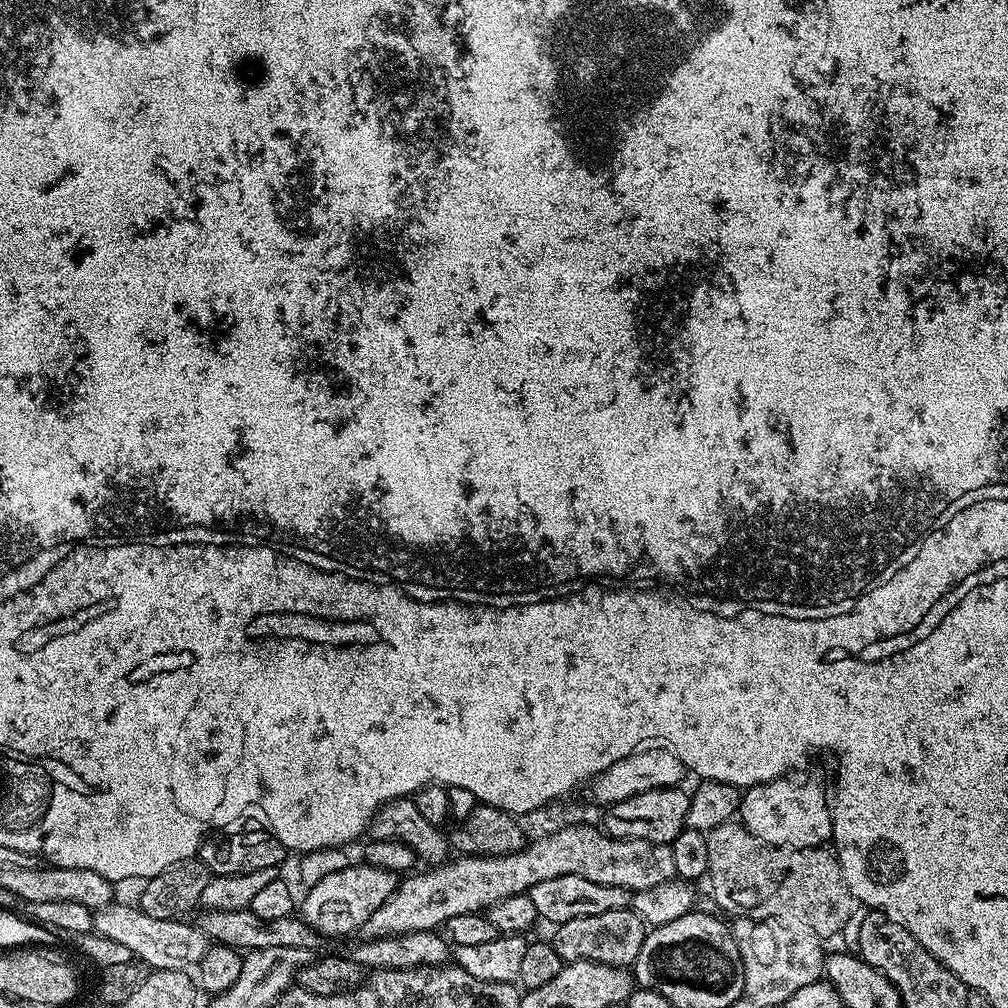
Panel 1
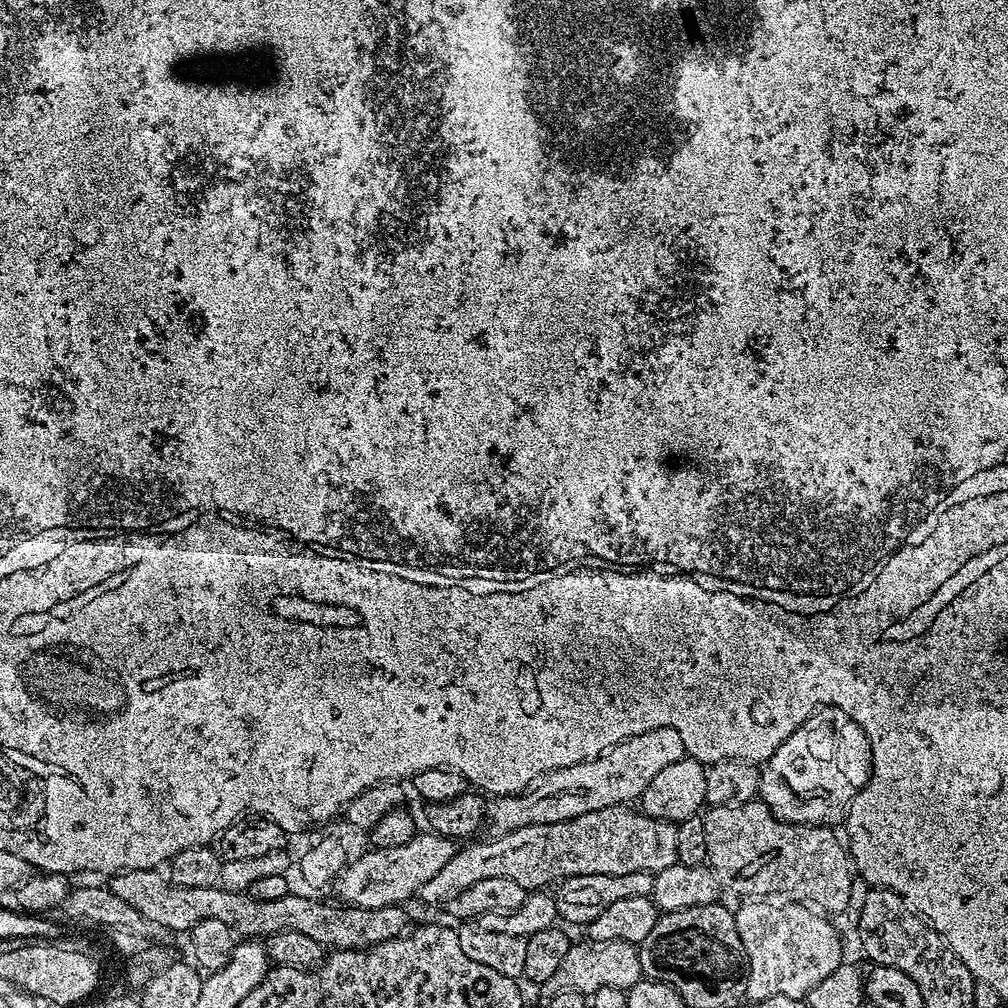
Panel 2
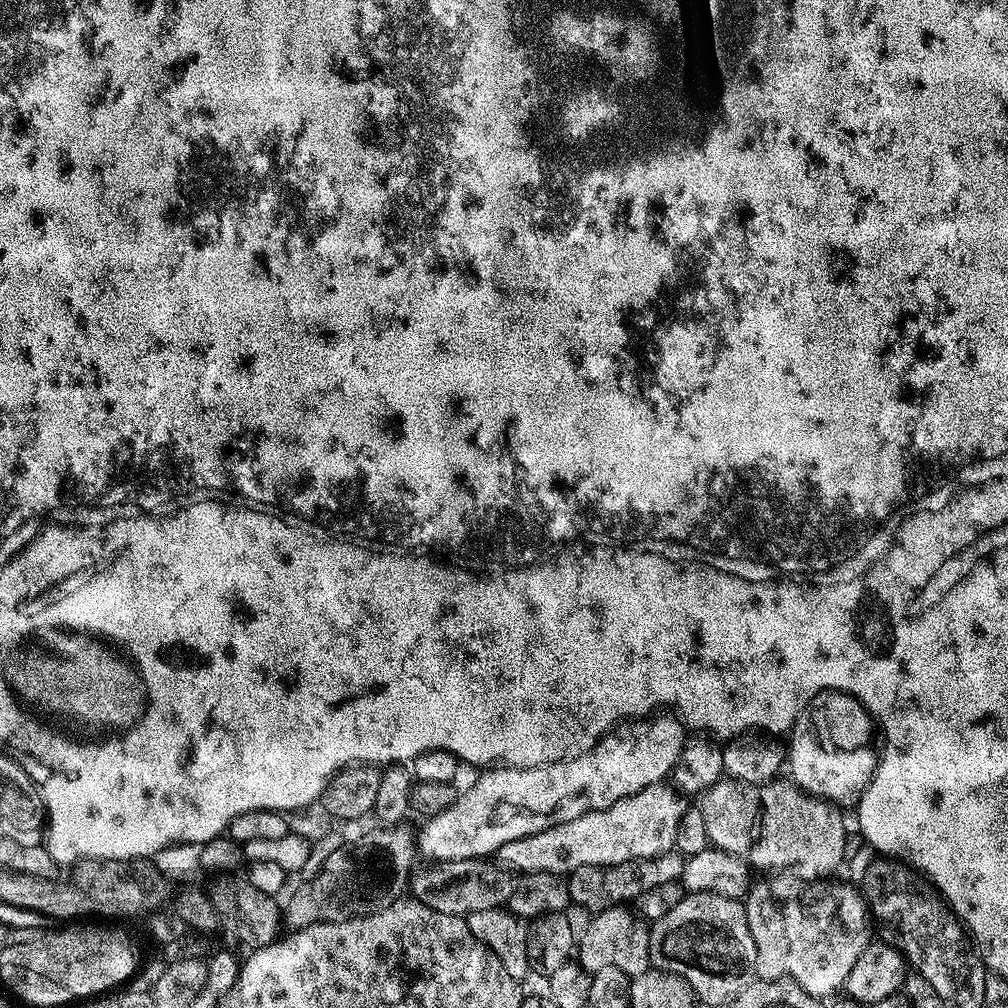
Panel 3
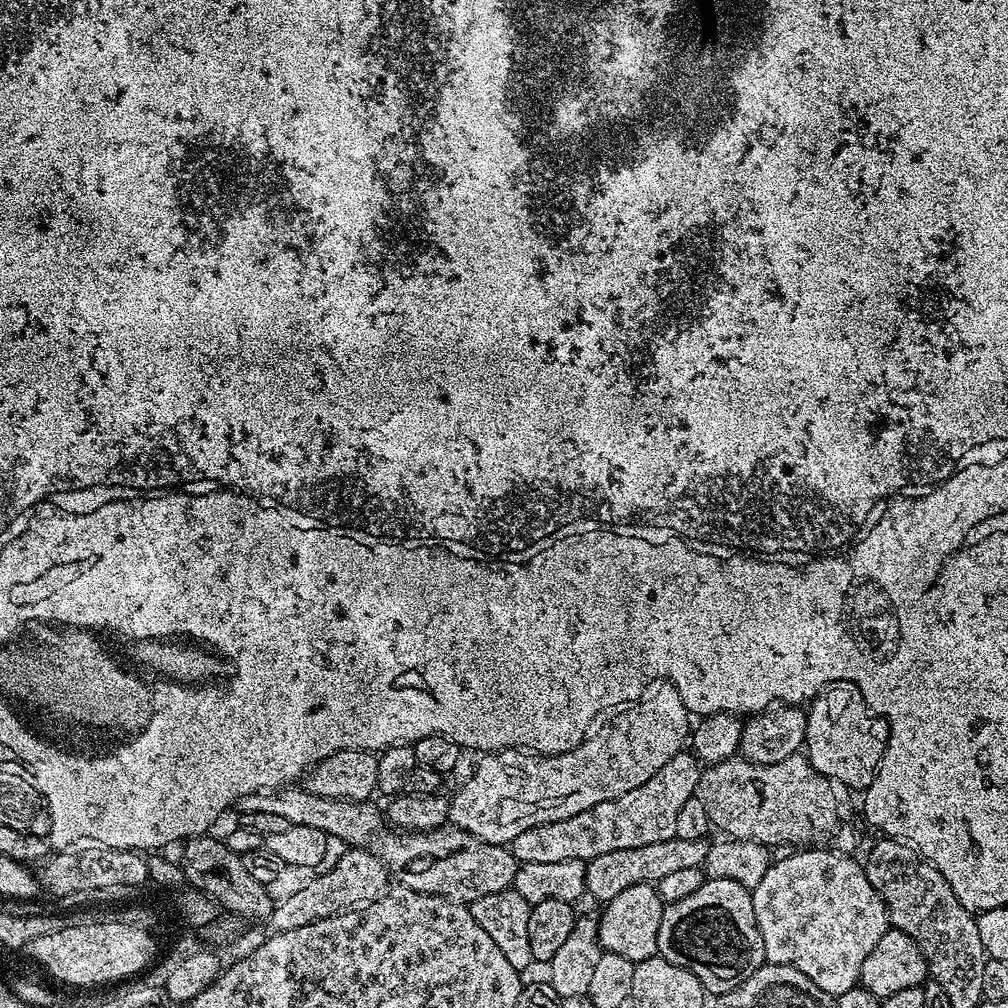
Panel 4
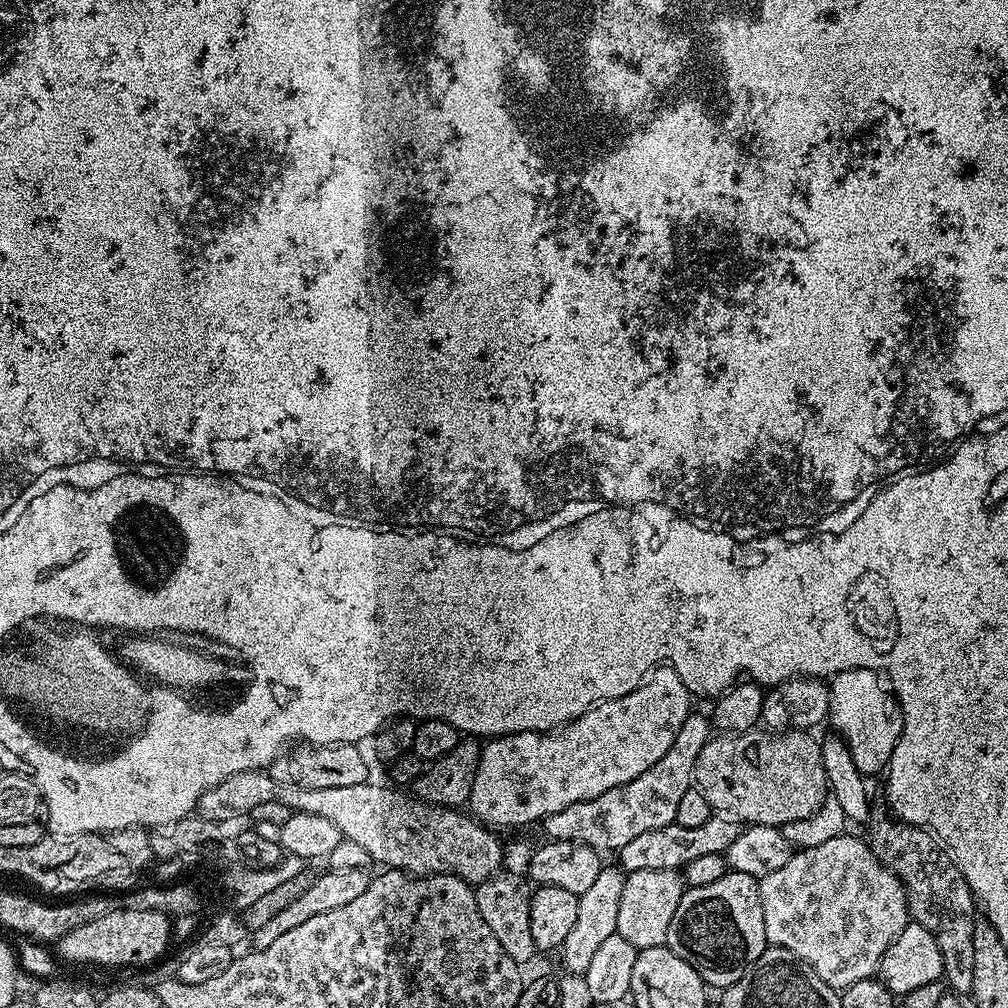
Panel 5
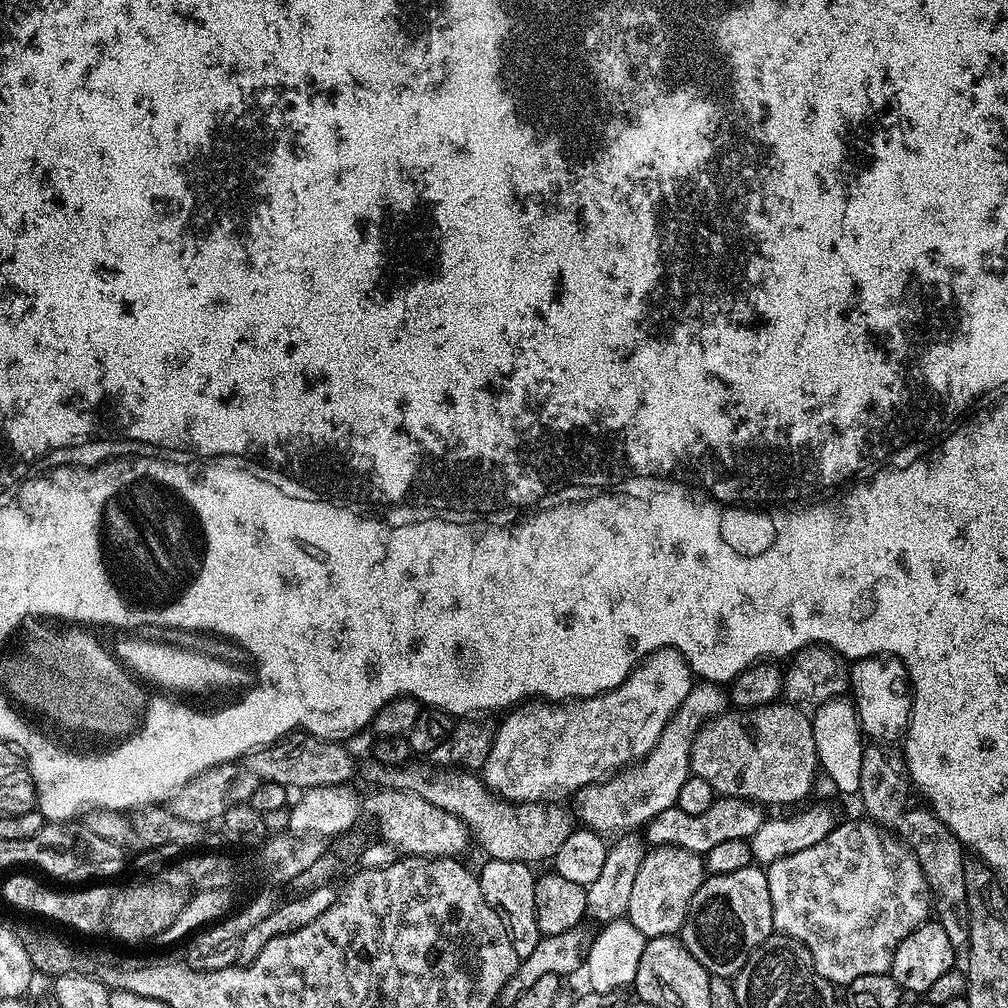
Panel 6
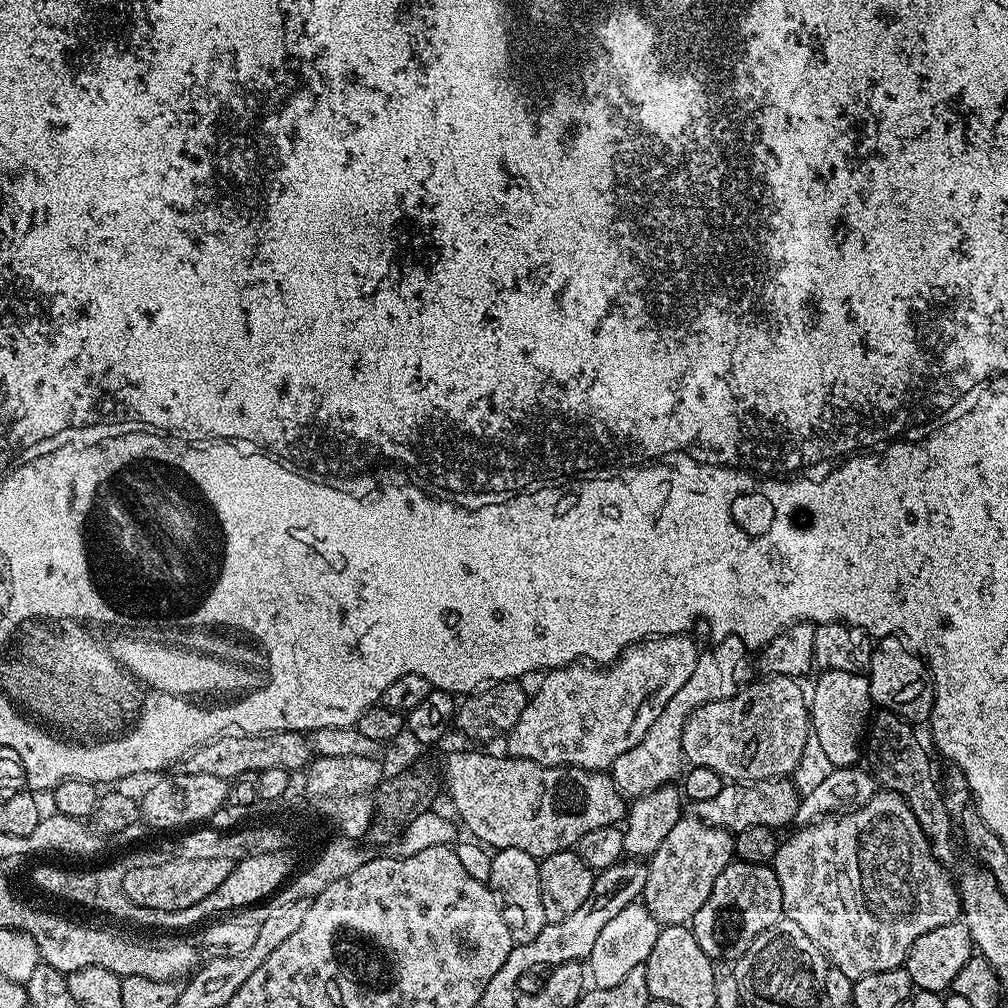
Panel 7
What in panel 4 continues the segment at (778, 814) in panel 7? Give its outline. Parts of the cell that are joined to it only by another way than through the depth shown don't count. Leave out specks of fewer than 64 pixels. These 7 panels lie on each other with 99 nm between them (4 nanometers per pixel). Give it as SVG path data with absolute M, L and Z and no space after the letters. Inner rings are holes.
M673 836L670 840L650 842L650 846L634 846L630 850L610 850L610 854L598 854L584 865L585 893L600 902L607 902L635 884L655 885L673 870L700 868L708 853L708 845L707 839L687 840Z

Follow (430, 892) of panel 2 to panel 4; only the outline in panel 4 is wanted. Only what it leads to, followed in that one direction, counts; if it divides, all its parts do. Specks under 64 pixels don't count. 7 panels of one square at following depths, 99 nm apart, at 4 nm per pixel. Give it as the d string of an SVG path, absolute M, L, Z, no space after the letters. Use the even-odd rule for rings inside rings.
M691 751L680 752L654 778L642 782L630 794L622 794L610 802L598 802L598 806L590 806L590 810L582 810L582 814L574 814L574 818L566 818L558 822L550 822L542 826L534 826L530 830L522 830L518 838L511 842L514 858L520 863L526 862L566 862L567 860L592 860L598 854L610 854L610 850L630 850L634 846L650 846L650 842L670 840L676 835L674 822L678 822L678 810L694 795L697 795L702 768Z

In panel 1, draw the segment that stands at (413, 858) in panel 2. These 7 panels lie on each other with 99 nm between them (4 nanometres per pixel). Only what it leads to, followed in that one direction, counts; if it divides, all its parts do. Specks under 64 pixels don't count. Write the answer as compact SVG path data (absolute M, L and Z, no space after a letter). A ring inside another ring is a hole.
M363 862L349 863L348 867L328 874L317 885L309 887L302 897L298 912L302 919L321 937L344 936L352 931L363 929L364 923L390 898L398 883L397 873L384 868L375 868L373 864Z

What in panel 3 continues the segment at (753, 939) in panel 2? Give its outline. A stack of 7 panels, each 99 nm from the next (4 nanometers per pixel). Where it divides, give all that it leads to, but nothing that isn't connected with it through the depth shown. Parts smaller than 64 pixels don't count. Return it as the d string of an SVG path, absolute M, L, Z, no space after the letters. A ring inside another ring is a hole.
M776 874L772 878L769 884L764 878L757 884L755 881L746 896L750 934L754 934L754 946L758 950L756 976L761 980L787 978L811 996L835 997L843 989L846 978L850 978L858 954L873 939L873 925L861 889L848 884L824 884L814 889L808 905L800 908L804 900L800 897L800 884L792 874ZM772 896L792 912L771 912Z

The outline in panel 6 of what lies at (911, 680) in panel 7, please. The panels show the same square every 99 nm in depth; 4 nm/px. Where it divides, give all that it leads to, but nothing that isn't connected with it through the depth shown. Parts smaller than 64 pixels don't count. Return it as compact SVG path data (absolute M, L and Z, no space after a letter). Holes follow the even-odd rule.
M868 656L855 661L850 668L850 692L865 737L876 742L899 741L907 733L912 719L912 692L908 672L901 660L894 656Z

